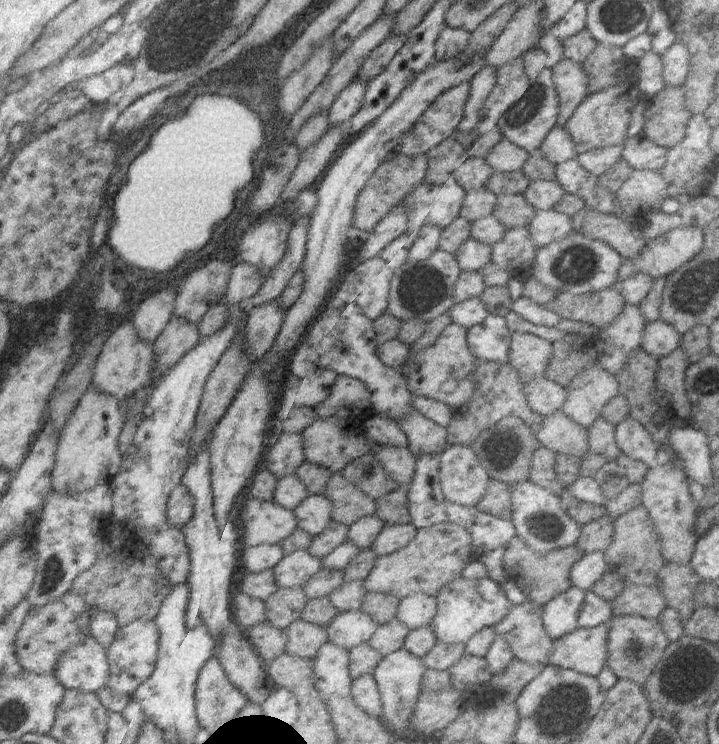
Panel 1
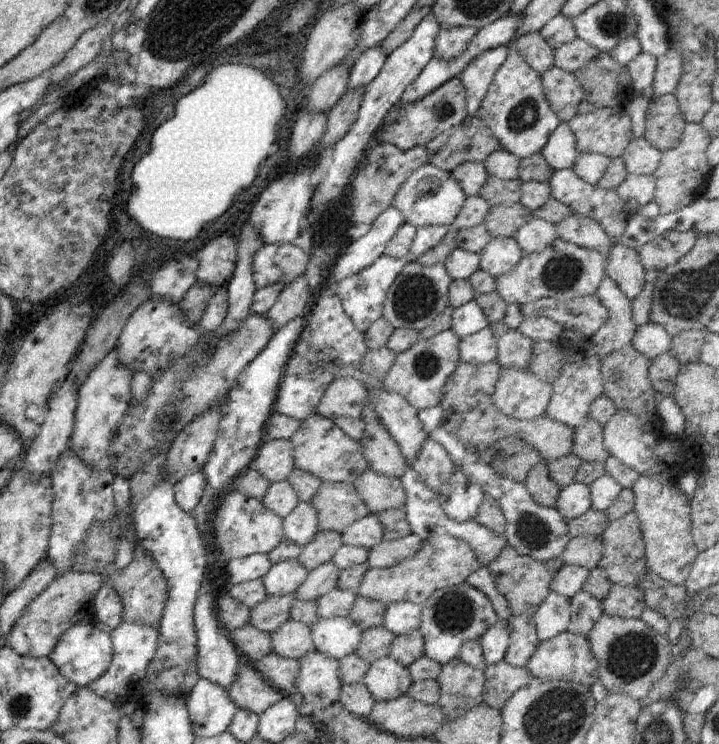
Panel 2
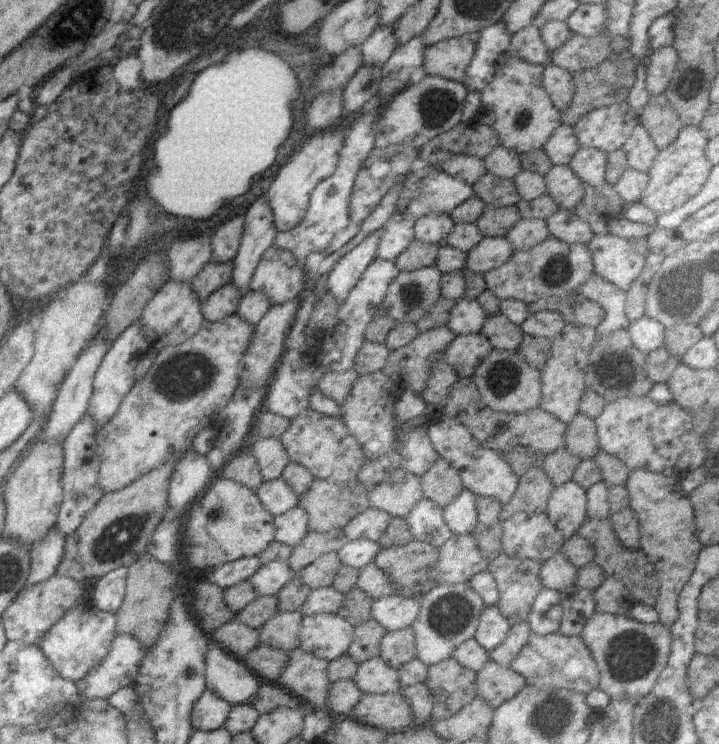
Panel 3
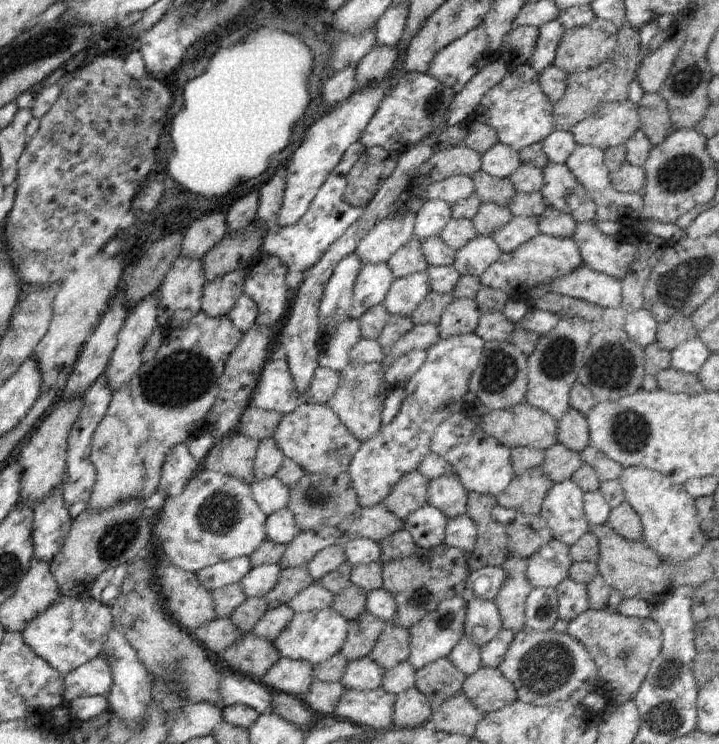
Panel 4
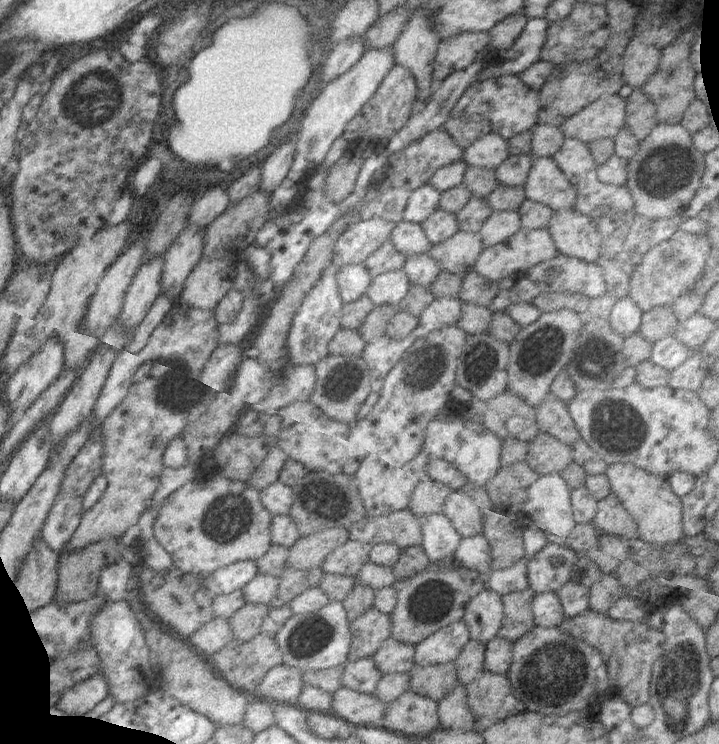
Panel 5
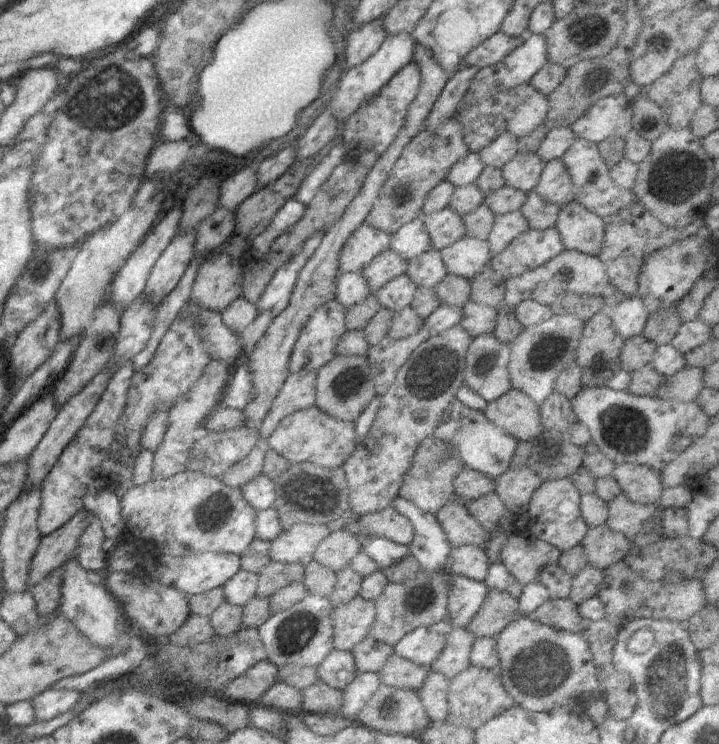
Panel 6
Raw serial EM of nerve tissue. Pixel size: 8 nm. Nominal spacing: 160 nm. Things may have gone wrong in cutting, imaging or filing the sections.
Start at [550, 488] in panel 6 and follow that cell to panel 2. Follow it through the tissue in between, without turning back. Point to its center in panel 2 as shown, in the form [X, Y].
[574, 500]

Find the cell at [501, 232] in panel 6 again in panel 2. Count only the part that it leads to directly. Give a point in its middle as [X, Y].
[537, 234]

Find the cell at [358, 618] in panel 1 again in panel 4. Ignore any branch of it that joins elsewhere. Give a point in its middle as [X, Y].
[315, 638]

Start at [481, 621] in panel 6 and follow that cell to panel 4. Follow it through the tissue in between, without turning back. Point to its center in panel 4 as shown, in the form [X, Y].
[511, 602]

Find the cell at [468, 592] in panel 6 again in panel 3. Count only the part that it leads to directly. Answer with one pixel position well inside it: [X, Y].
[493, 631]

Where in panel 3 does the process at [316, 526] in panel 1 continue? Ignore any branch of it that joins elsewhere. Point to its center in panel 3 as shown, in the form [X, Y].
[291, 528]

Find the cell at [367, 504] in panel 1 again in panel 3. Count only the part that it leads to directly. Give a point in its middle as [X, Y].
[330, 506]

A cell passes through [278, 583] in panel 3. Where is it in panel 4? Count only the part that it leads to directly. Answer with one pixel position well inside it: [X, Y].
[260, 582]

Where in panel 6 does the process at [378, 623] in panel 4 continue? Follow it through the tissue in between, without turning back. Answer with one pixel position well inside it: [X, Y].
[351, 623]

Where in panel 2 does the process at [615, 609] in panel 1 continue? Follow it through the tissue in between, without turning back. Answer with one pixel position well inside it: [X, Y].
[623, 601]

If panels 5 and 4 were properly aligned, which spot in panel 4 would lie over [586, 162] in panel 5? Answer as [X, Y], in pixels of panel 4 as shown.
[597, 167]

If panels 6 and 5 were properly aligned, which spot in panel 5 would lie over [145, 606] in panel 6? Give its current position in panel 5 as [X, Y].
[156, 611]

